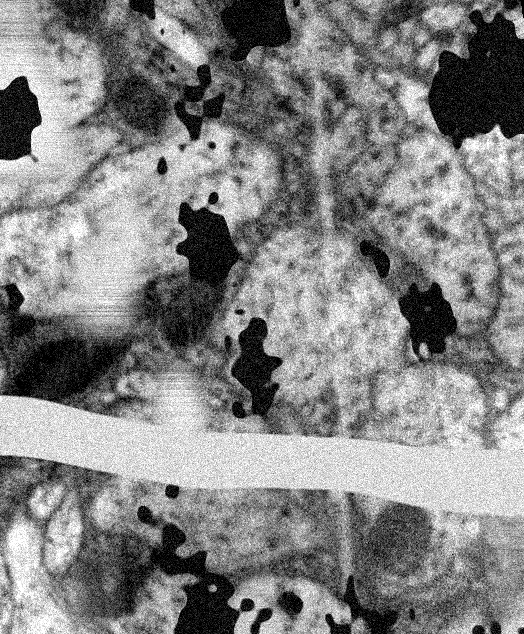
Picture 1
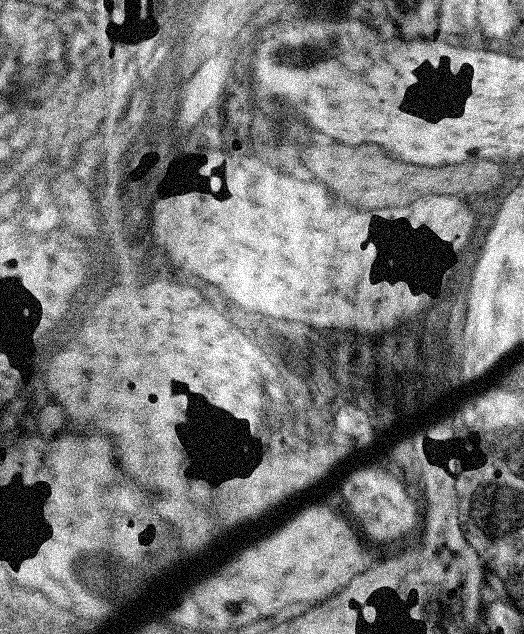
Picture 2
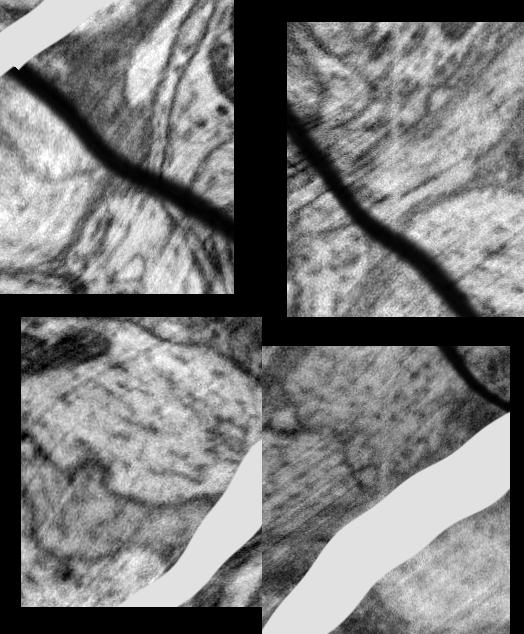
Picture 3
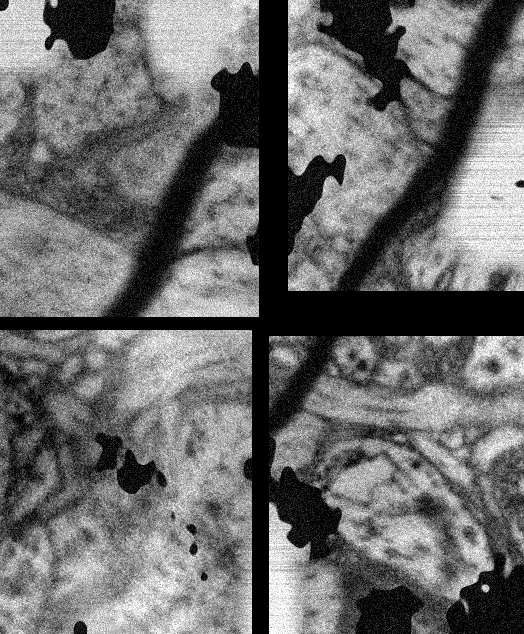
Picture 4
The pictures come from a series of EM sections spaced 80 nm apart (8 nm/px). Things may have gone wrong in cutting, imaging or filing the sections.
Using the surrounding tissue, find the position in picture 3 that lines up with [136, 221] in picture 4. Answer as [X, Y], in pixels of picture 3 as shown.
[370, 624]

